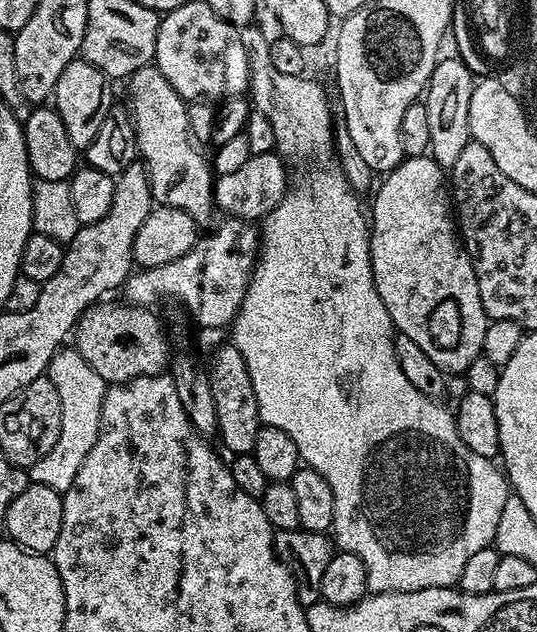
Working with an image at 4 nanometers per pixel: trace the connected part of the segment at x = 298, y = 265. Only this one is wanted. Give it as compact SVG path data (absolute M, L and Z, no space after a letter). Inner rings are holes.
M248 25L239 31L241 45L245 45L245 53L248 57L251 81L249 84L249 99L254 110L265 113L269 117L269 125L273 125L273 137L275 138L275 151L280 156L296 155L299 159L319 159L312 167L307 167L299 176L294 176L293 182L288 186L283 199L273 210L264 215L261 220L261 238L259 240L259 258L250 279L247 280L247 292L243 298L243 304L236 315L233 324L235 339L233 346L245 357L245 369L249 369L249 381L253 381L253 393L257 393L257 409L260 420L268 427L285 429L289 437L293 437L293 445L297 445L299 458L306 466L311 467L325 481L329 481L329 489L333 489L333 539L338 550L348 551L357 557L365 565L367 574L367 590L371 593L381 591L416 591L417 589L429 589L430 587L455 587L461 577L461 569L474 557L478 551L492 546L497 533L497 520L501 518L501 509L509 494L509 484L506 474L492 460L485 457L477 457L461 441L457 433L455 416L450 410L442 407L442 402L428 399L413 385L409 385L409 377L401 373L401 365L397 365L395 356L395 336L397 334L391 326L389 309L381 301L377 293L377 285L373 281L373 269L371 268L371 232L369 219L359 208L360 196L350 187L349 181L343 175L338 162L332 161L335 155L334 137L332 135L333 112L327 105L327 95L323 87L303 75L289 77L286 73L277 73L273 69L273 57L271 56L271 44L268 36L263 36L255 28Z

